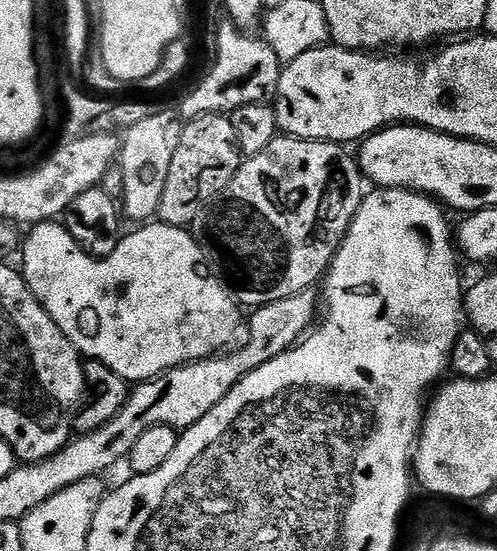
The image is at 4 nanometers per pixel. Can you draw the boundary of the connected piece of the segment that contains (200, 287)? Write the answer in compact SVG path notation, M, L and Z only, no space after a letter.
M44 220L41 224L32 225L28 229L29 237L26 240L24 237L19 257L21 256L22 262L25 263L23 275L29 288L35 294L35 298L44 306L49 317L55 322L55 326L59 326L59 330L63 330L63 334L75 345L82 357L103 362L103 366L115 370L115 374L128 380L130 385L136 386L144 384L146 380L153 380L156 376L162 376L163 373L170 372L173 368L184 364L194 364L197 360L205 360L208 356L218 355L222 350L228 349L234 343L234 341L232 342L233 335L237 332L239 305L224 283L218 277L217 280L213 277L213 272L209 269L208 262L205 261L205 252L197 245L196 238L191 234L192 231L160 222L149 222L144 226L134 228L137 228L134 232L126 231L122 235L119 246L115 246L115 250L110 256L98 258L90 256L88 252L81 249L79 242L75 242L75 238L71 238L64 223Z

